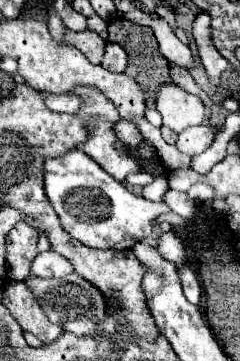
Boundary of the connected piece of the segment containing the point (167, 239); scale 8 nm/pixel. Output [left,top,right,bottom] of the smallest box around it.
[158,233,186,267]

